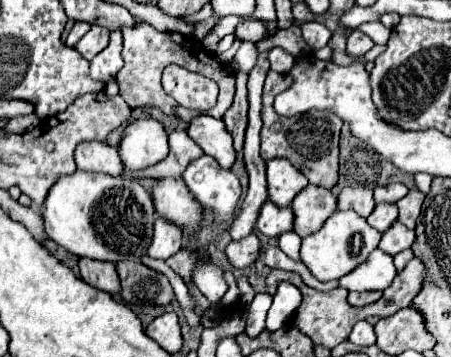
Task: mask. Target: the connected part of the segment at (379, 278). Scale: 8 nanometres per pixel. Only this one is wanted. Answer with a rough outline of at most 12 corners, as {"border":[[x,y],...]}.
{"border":[[372,250],[340,278],[346,290],[384,290],[396,276],[392,256]]}

